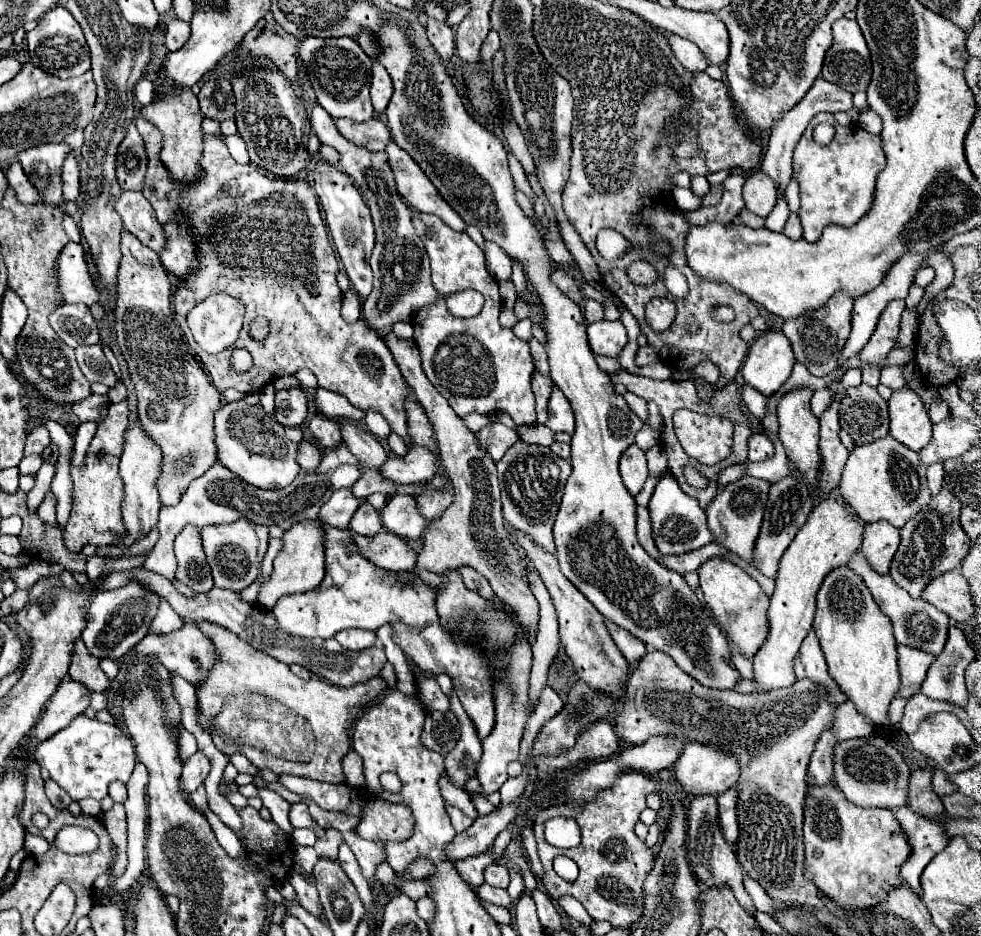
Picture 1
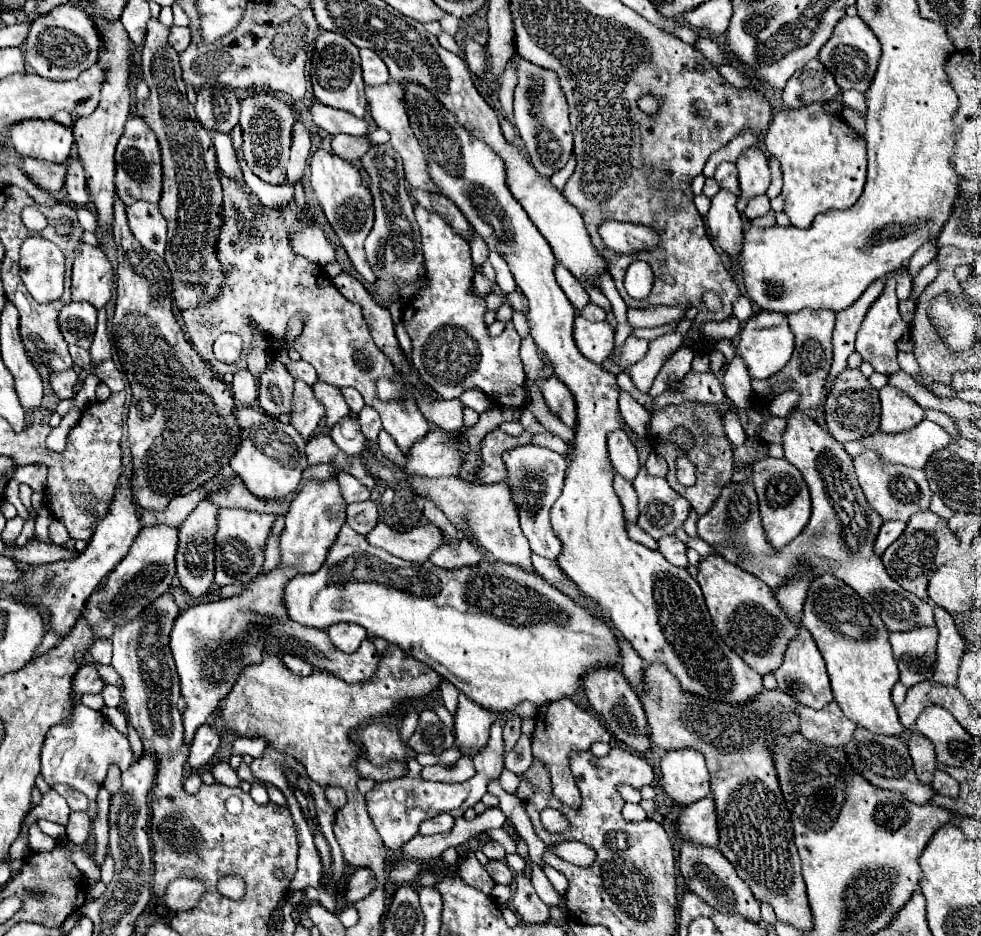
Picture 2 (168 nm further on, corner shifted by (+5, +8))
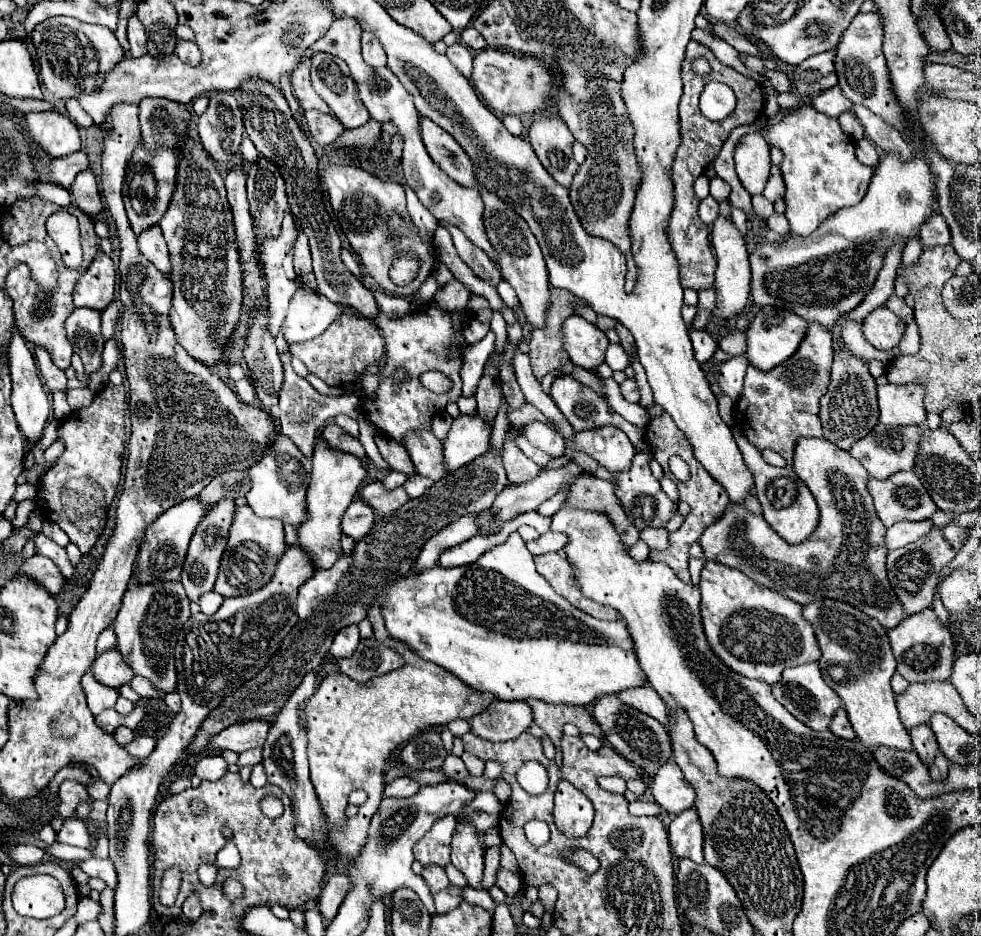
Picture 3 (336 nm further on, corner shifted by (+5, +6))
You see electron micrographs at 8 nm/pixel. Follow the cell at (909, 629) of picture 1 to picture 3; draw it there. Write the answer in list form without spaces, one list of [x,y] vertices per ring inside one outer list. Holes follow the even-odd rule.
[[[800,438],[794,452],[794,472],[810,488],[820,508],[820,524],[808,540],[804,540],[802,544],[788,544],[768,526],[768,522],[762,516],[752,514],[742,504],[730,504],[724,516],[704,530],[700,538],[704,556],[708,560],[716,560],[726,566],[742,570],[754,582],[772,588],[796,600],[798,604],[808,604],[814,602],[816,598],[840,600],[848,602],[850,606],[856,606],[870,618],[876,618],[884,628],[898,626],[906,614],[886,578],[886,556],[888,556],[888,548],[884,546],[886,528],[874,512],[872,496],[868,492],[868,472],[864,470],[864,466],[856,458],[852,458],[850,452],[840,450],[836,444],[824,438]]]

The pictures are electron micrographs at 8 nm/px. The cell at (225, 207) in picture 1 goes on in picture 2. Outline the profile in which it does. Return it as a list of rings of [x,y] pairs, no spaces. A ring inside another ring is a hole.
[[[218,170],[218,176],[224,190],[224,224],[218,232],[216,256],[224,272],[224,284],[220,288],[220,294],[212,302],[182,310],[184,330],[188,332],[196,352],[212,366],[216,374],[236,374],[238,370],[246,370],[246,352],[250,352],[250,344],[256,336],[264,336],[270,344],[270,350],[276,350],[284,346],[290,318],[294,318],[296,314],[306,314],[302,334],[294,340],[294,350],[304,360],[312,360],[320,382],[332,384],[336,388],[356,388],[364,396],[366,406],[378,410],[384,430],[392,434],[398,448],[402,452],[408,452],[408,448],[416,440],[428,434],[428,420],[424,420],[420,408],[416,408],[416,404],[412,404],[412,400],[408,398],[388,402],[376,400],[376,380],[380,376],[398,376],[396,368],[374,344],[360,304],[348,302],[332,284],[322,266],[296,254],[288,242],[288,234],[302,232],[304,228],[314,224],[310,210],[300,210],[294,198],[282,208],[268,208],[262,202],[254,204],[252,194],[248,194],[244,186],[236,184],[236,180],[230,180],[222,170]],[[204,314],[212,316],[214,322],[206,330],[198,326],[198,320],[204,318]],[[246,318],[254,318],[260,330],[250,328],[246,324]],[[224,332],[238,334],[244,340],[244,352],[234,364],[222,364],[212,354],[216,336]]]

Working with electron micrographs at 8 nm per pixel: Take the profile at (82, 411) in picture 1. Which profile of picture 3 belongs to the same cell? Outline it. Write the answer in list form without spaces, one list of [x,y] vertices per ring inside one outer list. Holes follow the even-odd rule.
[[[42,346],[34,348],[34,358],[36,358],[36,366],[38,366],[46,386],[50,388],[50,392],[54,392],[54,390],[66,392],[66,376],[64,376],[64,372],[52,362],[50,354]]]

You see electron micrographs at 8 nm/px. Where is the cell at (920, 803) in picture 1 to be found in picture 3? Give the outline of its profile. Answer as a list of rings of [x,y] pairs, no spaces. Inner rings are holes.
[[[920,724],[920,726],[916,726],[916,728],[910,730],[910,738],[912,738],[914,750],[920,756],[920,760],[926,766],[930,766],[934,762],[936,754],[940,752],[938,742],[936,742],[936,736],[932,734],[932,728],[928,724]]]

